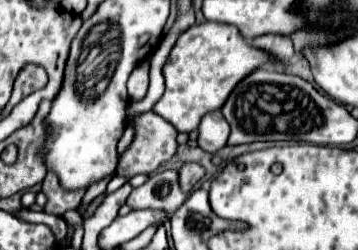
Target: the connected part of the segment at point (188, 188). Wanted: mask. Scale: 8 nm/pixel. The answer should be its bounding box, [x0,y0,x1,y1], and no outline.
[177,163,205,195]

